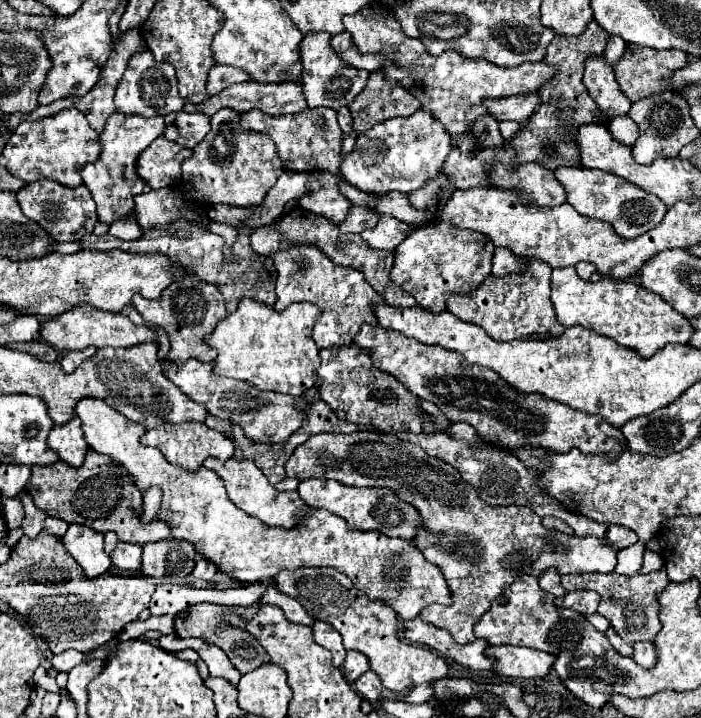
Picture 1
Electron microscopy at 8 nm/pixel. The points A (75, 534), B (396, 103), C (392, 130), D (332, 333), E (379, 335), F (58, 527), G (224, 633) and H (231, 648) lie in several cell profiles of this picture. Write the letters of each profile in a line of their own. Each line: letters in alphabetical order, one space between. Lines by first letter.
A
B
C
D
E
F
G H

